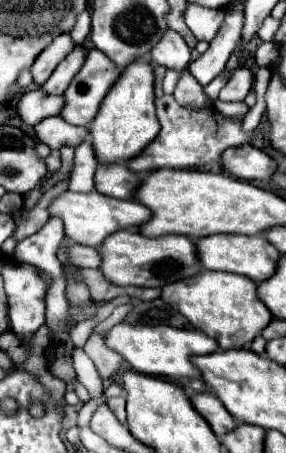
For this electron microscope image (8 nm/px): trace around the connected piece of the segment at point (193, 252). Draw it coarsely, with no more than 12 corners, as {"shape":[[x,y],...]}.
{"shape":[[185,235],[105,239],[101,271],[115,285],[163,287],[201,271]]}

